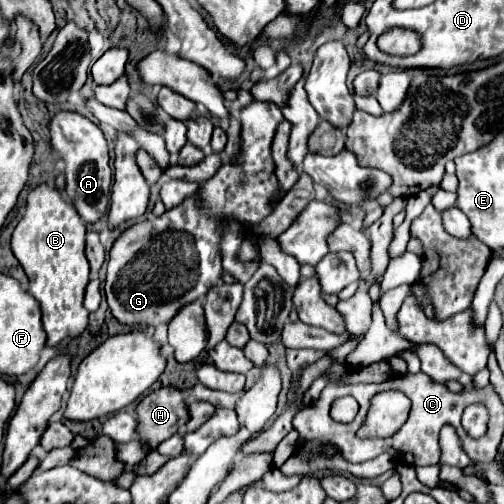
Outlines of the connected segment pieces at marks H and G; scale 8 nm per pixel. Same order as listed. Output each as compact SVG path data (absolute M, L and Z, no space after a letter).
M158 388L140 400L136 414L140 416L138 438L148 450L156 450L188 420L188 408L178 388Z
M252 100L242 112L242 152L238 164L224 164L212 180L200 184L200 190L194 198L184 200L180 206L166 210L160 218L150 218L146 222L138 222L118 236L110 250L108 272L106 272L106 300L112 310L112 316L122 324L146 324L158 326L160 322L168 322L180 306L190 300L198 300L206 296L206 290L220 282L222 266L220 266L220 228L218 222L222 218L236 218L244 226L254 226L262 222L270 212L270 198L278 192L278 180L274 176L274 160L270 156L270 142L276 126L284 120L280 108L276 104L260 104Z

